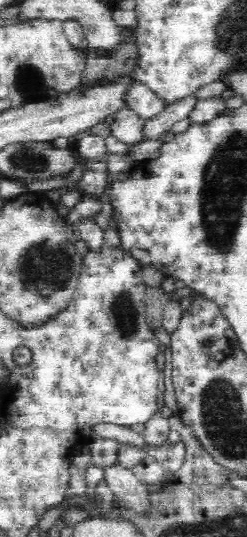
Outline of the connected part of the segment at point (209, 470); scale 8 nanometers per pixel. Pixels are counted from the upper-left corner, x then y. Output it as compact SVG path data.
M172 414L168 421L170 428L176 429L180 434L186 448L186 455L181 468L173 474L174 481L184 485L195 484L226 484L227 471L225 467L215 462L195 435L191 427L185 426L179 414Z

